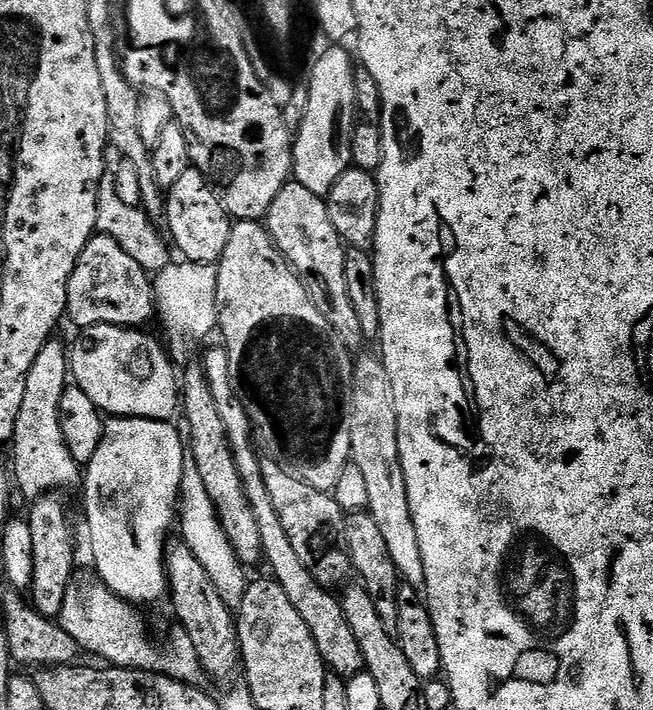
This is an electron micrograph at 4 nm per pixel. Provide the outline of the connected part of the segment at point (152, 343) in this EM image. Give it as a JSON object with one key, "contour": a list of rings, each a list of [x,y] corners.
{"contour":[[[99,324],[83,329],[76,345],[71,345],[71,379],[101,413],[112,418],[137,416],[166,421],[171,421],[175,412],[177,415],[182,404],[178,368],[173,364],[167,347],[146,333],[138,328]]]}

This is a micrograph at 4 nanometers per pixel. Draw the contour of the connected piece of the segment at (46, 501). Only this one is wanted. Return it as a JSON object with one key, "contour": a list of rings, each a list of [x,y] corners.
{"contour":[[[56,494],[41,496],[26,513],[30,535],[34,541],[34,578],[30,589],[30,603],[37,612],[46,617],[59,617],[62,602],[73,587],[72,571],[76,568],[76,540],[72,537],[72,524],[64,509],[61,497]]]}

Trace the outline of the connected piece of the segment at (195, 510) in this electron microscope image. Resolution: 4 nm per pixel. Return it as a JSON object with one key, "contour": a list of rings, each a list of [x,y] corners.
{"contour":[[[190,454],[185,455],[184,473],[180,483],[178,536],[186,546],[190,546],[190,550],[196,552],[198,562],[202,562],[206,574],[210,574],[214,586],[220,591],[220,597],[230,606],[239,605],[246,587],[245,569],[226,538],[224,527],[220,525],[220,515],[216,513],[210,494],[206,494],[206,482],[202,482],[202,474],[198,474],[198,466]]]}

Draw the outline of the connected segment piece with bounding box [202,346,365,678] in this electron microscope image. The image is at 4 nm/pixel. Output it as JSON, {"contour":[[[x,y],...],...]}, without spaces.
{"contour":[[[217,346],[217,348],[210,349],[205,354],[204,360],[202,359],[202,367],[206,382],[210,386],[210,394],[214,396],[214,406],[218,408],[222,426],[226,428],[226,438],[229,446],[232,447],[234,462],[238,466],[238,474],[242,478],[244,493],[254,512],[254,522],[258,522],[258,534],[262,538],[262,550],[264,551],[263,559],[266,564],[268,560],[269,566],[272,567],[272,572],[270,572],[271,579],[278,581],[282,586],[282,590],[286,590],[286,598],[290,598],[291,604],[294,605],[294,610],[298,610],[298,614],[302,614],[302,622],[306,622],[306,626],[310,626],[310,634],[314,634],[314,646],[318,646],[318,654],[322,654],[325,669],[333,676],[343,676],[345,678],[356,676],[359,672],[365,671],[362,646],[358,646],[358,638],[354,638],[354,630],[350,630],[350,622],[346,622],[346,614],[342,610],[339,599],[329,589],[322,587],[312,577],[310,570],[306,570],[306,566],[302,566],[302,561],[298,559],[298,553],[294,550],[294,546],[290,546],[290,538],[286,538],[286,530],[282,530],[282,521],[278,519],[274,505],[270,502],[270,494],[266,491],[266,482],[262,482],[261,457],[256,456],[258,448],[254,443],[252,423],[248,421],[246,410],[242,406],[240,399],[234,394],[234,386],[230,382],[230,358],[228,357],[227,348]]]}

